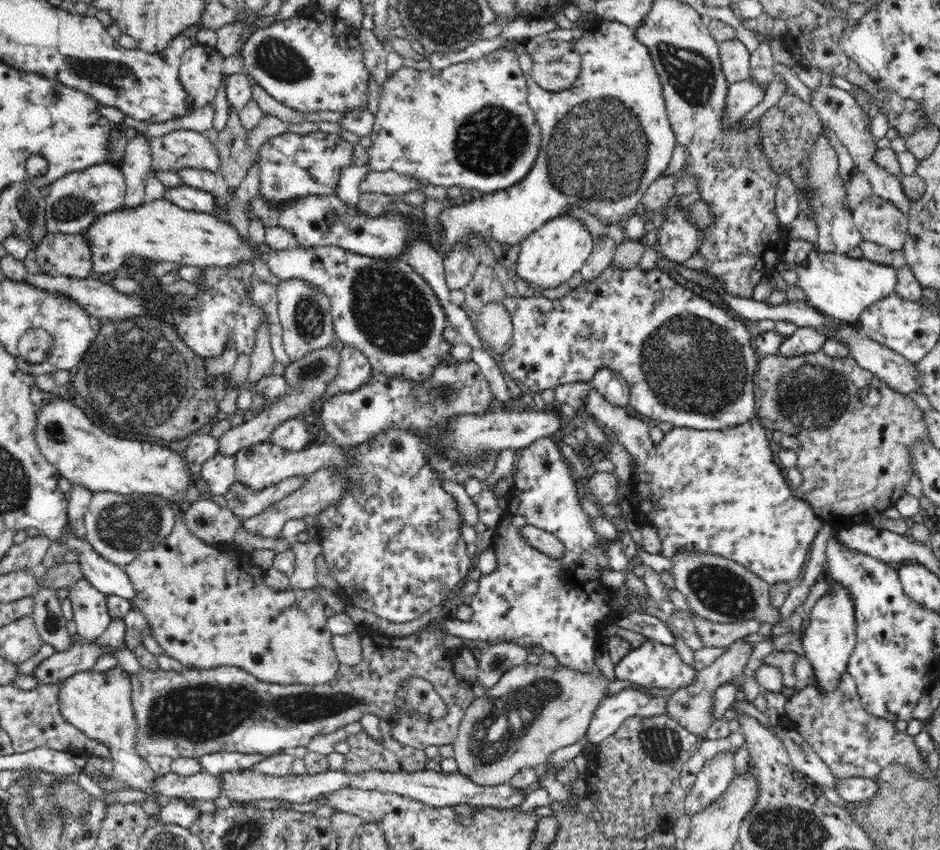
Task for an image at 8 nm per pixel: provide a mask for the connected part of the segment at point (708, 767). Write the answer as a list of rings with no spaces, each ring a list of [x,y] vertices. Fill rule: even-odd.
[[[732,751],[716,753],[697,774],[690,791],[687,791],[684,813],[694,815],[715,802],[727,788],[736,772]]]

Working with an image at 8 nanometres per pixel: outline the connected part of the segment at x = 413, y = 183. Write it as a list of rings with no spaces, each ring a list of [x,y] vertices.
[[[392,170],[368,171],[368,174],[360,182],[361,193],[377,193],[388,195],[402,195],[415,191],[422,185],[412,177],[405,177]]]

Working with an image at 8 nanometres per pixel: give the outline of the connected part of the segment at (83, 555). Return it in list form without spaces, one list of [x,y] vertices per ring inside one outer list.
[[[72,529],[69,535],[63,538],[63,542],[69,550],[78,550],[80,558],[77,560],[81,566],[84,578],[94,588],[98,589],[106,596],[120,596],[120,598],[130,601],[130,605],[135,606],[133,600],[136,596],[136,589],[121,567],[99,555],[88,541],[76,539]]]

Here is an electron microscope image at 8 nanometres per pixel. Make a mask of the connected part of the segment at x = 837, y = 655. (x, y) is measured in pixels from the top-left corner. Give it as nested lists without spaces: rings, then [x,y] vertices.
[[[836,582],[833,583],[836,584],[835,591],[832,594],[823,595],[814,603],[810,624],[808,624],[801,642],[805,657],[813,668],[817,681],[815,685],[817,692],[824,698],[832,696],[840,688],[840,682],[842,682],[844,674],[847,674],[849,658],[856,643],[856,623],[852,597],[848,595],[848,589]]]

